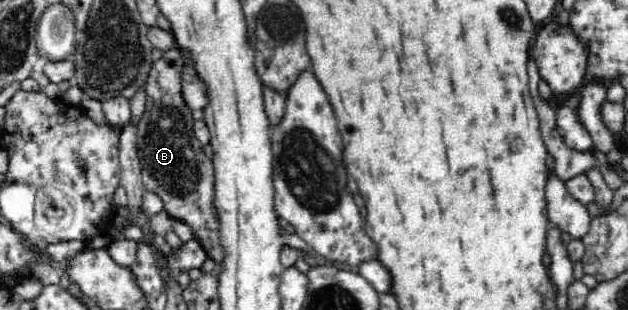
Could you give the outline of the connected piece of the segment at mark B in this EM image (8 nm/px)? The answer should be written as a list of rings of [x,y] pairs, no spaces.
[[[177,47],[166,51],[153,63],[146,80],[146,101],[144,112],[137,123],[137,146],[141,178],[145,191],[158,194],[164,207],[175,220],[182,221],[192,228],[194,239],[202,245],[209,258],[216,262],[224,260],[224,247],[220,245],[220,223],[215,210],[215,171],[212,160],[204,154],[204,145],[195,138],[195,123],[192,109],[184,102],[182,95],[182,68],[189,61],[182,49]]]

